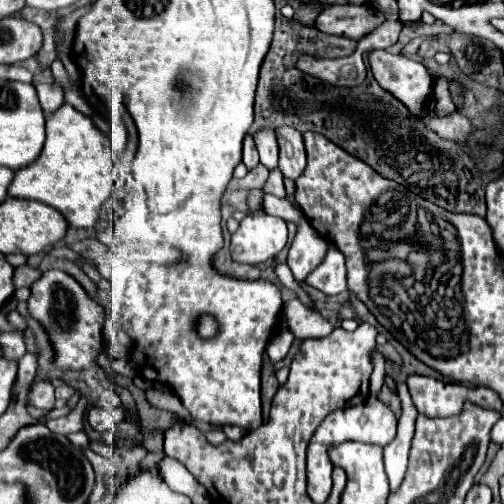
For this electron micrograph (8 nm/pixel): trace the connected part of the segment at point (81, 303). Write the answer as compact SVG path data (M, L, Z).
M50 269L42 273L38 281L30 287L32 295L28 299L28 309L34 319L38 319L56 349L54 365L58 369L88 369L96 361L96 353L102 347L102 329L106 313L104 309L92 301L86 291L64 271Z

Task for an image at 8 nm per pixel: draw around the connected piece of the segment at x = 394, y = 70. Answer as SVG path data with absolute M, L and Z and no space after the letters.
M376 49L370 51L368 61L374 79L384 91L400 99L414 115L426 111L424 105L432 99L432 79L418 61Z

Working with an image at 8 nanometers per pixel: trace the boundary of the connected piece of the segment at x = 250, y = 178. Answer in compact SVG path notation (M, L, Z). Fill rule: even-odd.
M258 165L258 167L252 169L244 179L232 181L226 191L232 193L232 191L236 191L236 189L262 189L264 183L266 183L266 179L268 179L268 169L264 169L262 165Z

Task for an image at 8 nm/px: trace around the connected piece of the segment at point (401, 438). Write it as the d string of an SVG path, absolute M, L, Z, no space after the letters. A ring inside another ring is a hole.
M396 381L398 395L402 401L402 417L398 421L398 433L392 443L384 447L384 465L386 473L390 479L390 491L396 491L404 479L406 465L408 465L408 451L410 451L410 441L414 435L414 419L418 415L416 407L412 405L408 387L404 381Z

